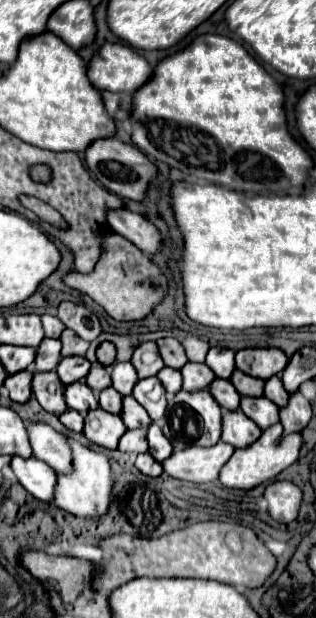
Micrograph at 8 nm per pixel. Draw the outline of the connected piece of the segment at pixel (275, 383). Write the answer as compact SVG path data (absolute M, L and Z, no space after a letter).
M273 376L273 378L269 378L269 382L265 382L265 398L275 402L279 408L287 406L289 392L283 390L283 384L281 384L279 376Z

